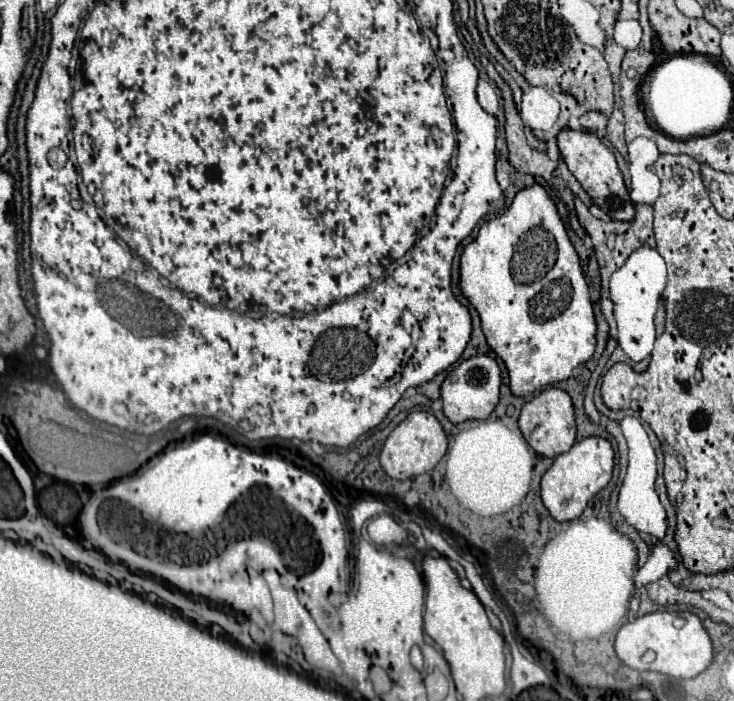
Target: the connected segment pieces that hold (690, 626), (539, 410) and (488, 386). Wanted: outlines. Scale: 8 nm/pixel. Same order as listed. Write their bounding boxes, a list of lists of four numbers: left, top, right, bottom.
[[615,612,713,678],[519,388,575,458],[441,356,501,422]]

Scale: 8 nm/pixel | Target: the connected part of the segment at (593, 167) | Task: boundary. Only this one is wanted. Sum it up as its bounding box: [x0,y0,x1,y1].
[557,128,633,220]

